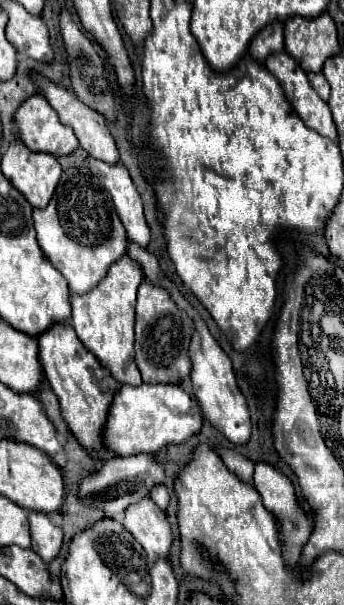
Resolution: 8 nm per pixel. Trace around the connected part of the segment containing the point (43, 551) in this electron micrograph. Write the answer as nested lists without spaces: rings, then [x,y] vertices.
[[[30,512],[28,518],[30,518],[30,528],[32,528],[32,550],[48,564],[58,556],[64,534],[58,526],[50,522],[46,514]]]

